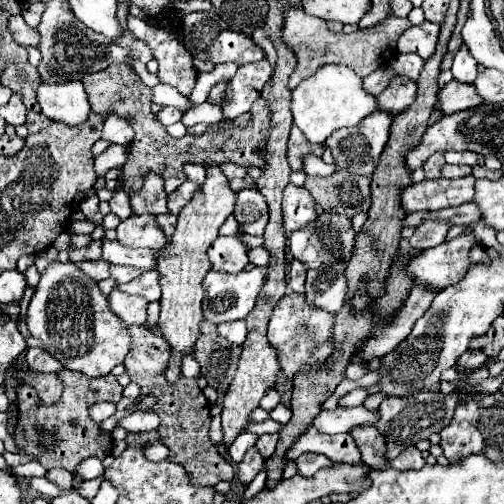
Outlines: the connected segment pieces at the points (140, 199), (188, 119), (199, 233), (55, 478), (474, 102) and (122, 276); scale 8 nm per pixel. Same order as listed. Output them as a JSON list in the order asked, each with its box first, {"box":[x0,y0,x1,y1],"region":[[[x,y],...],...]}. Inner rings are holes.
[{"box":[129,173,167,215],"region":[[[149,173],[143,189],[129,193],[131,209],[135,215],[161,215],[167,213],[167,193],[163,189],[163,179],[155,173]]]},{"box":[181,102,225,127],"region":[[[204,102],[201,105],[195,107],[195,109],[186,112],[183,115],[181,122],[186,127],[192,127],[199,123],[207,123],[208,125],[217,124],[222,120],[225,120],[222,109],[218,105]]]},{"box":[157,167,235,381],"region":[[[207,167],[207,181],[201,185],[201,191],[191,199],[189,205],[179,213],[175,233],[171,237],[169,253],[163,253],[161,259],[157,259],[157,271],[163,275],[161,279],[161,317],[159,325],[163,329],[163,337],[171,345],[171,361],[165,371],[167,381],[177,381],[181,371],[181,355],[191,353],[193,345],[199,337],[199,321],[203,319],[201,313],[201,301],[203,301],[203,287],[201,281],[205,273],[211,269],[211,263],[207,259],[209,245],[217,239],[219,227],[225,223],[225,219],[233,213],[235,207],[235,193],[229,189],[227,177],[219,171],[219,167]]]},{"box":[45,469,73,489],"region":[[[49,469],[45,475],[49,481],[53,481],[59,487],[69,489],[73,485],[73,473],[69,473],[67,469]]]},{"box":[439,81,481,115],"region":[[[449,81],[445,87],[439,91],[439,109],[443,115],[451,115],[463,109],[471,109],[481,105],[481,97],[473,89],[473,85],[459,83],[459,81]]]},{"box":[111,265,141,283],"region":[[[111,265],[111,277],[117,281],[117,283],[127,283],[131,281],[133,277],[137,277],[141,271],[139,269],[131,269],[131,267],[117,267],[117,265]]]}]

